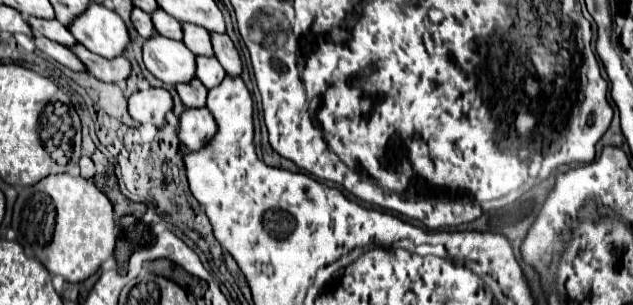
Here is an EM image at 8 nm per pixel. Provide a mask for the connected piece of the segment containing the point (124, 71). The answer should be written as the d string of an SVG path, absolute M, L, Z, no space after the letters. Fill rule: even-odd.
M79 43L69 47L73 53L77 53L79 61L85 65L85 69L95 75L99 81L105 81L105 83L117 83L117 85L123 85L125 79L129 77L131 73L131 65L125 57L115 57L115 59L105 59L105 57L99 57L91 51L87 51L85 47L81 47Z

